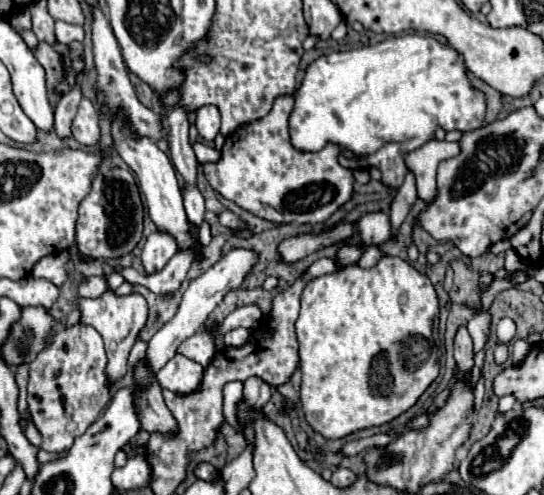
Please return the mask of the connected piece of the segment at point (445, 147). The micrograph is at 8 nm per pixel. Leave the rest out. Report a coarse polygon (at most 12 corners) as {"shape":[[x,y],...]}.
{"shape":[[432,139],[404,157],[418,197],[438,197],[438,165],[460,151],[458,143]]}

